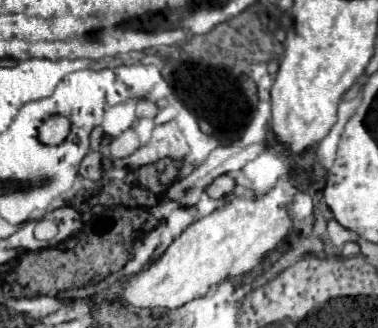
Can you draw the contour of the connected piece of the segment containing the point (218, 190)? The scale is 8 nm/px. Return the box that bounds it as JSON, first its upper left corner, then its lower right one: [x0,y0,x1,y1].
[207,174,235,198]

